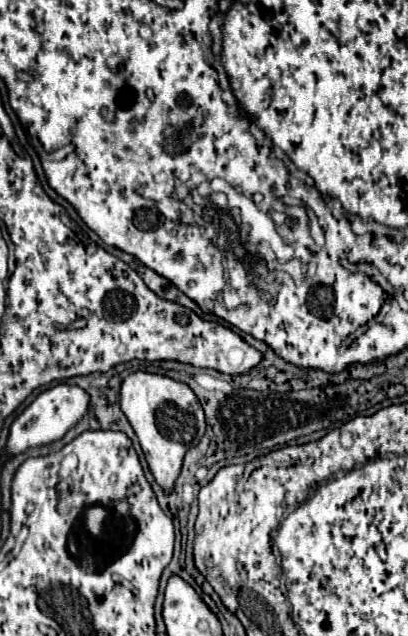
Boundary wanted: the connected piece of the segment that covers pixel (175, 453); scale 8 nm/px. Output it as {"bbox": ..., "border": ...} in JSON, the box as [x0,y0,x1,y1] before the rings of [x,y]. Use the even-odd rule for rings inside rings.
{"bbox":[121,371,207,491],"border":[[[135,371],[121,385],[121,409],[139,437],[153,477],[165,491],[171,491],[187,449],[201,441],[207,427],[197,395],[187,383],[175,381],[167,375]]]}

